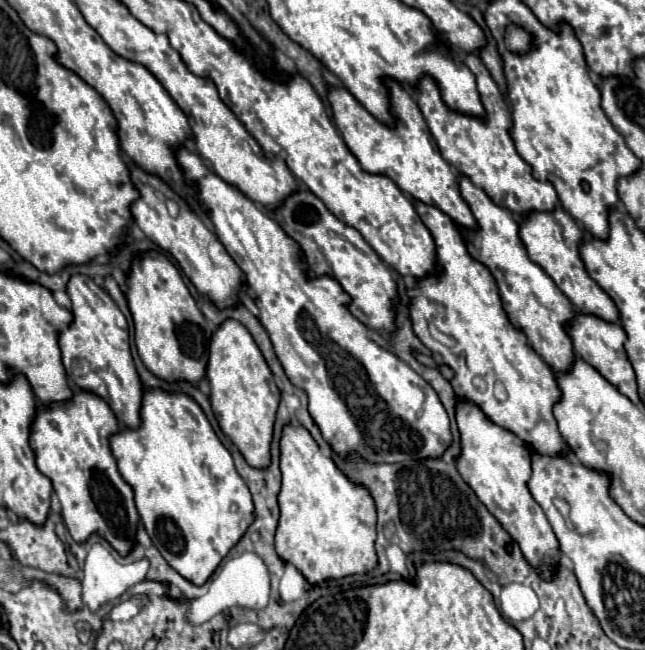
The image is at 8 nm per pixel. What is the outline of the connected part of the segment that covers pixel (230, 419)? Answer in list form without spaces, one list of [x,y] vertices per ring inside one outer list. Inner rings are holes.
[[[226,319],[214,331],[210,339],[206,381],[210,383],[210,403],[214,417],[224,435],[230,437],[230,441],[240,449],[252,467],[268,467],[272,427],[280,391],[250,331],[240,321]]]

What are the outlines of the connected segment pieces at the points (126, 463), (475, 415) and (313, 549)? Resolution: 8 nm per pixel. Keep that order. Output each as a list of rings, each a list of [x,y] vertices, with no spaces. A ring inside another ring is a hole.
[[[146,387],[140,407],[140,427],[120,427],[118,433],[110,437],[110,449],[116,457],[120,475],[134,491],[142,525],[156,549],[182,577],[202,585],[252,523],[254,505],[244,479],[236,473],[232,455],[220,443],[200,405],[186,393]]]
[[[468,401],[456,403],[456,425],[460,431],[460,455],[456,457],[458,473],[520,545],[528,563],[532,563],[544,579],[550,579],[550,571],[558,563],[558,541],[544,511],[526,487],[532,473],[530,447],[512,431],[492,423],[478,405]]]
[[[286,423],[280,437],[282,487],[278,493],[280,519],[276,529],[276,551],[304,573],[310,583],[366,573],[376,567],[376,507],[364,485],[356,485],[326,457],[310,431]]]

